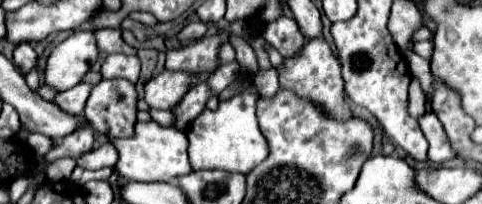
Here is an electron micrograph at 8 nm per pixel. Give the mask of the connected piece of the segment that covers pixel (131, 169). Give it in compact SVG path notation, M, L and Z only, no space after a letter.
M155 121L137 123L135 137L113 141L113 145L119 151L119 161L115 165L115 171L127 181L139 181L139 183L171 181L181 175L189 175L193 171L187 157L187 149L189 149L187 135L177 127L161 127Z

